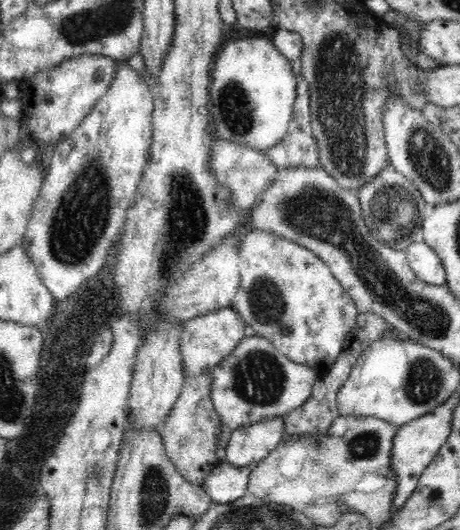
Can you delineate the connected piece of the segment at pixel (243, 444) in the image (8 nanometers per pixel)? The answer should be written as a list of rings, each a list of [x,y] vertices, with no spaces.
[[[282,417],[259,420],[230,433],[224,459],[235,468],[252,467],[287,436]]]

